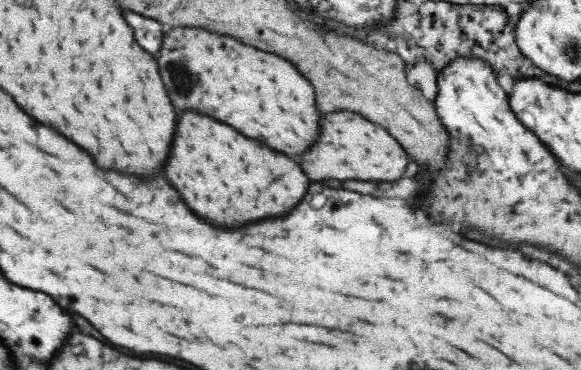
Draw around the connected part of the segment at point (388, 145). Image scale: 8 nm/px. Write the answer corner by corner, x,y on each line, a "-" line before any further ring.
331,112
327,114
325,120
319,120
319,138
317,142
311,146
309,152
305,152
301,158
297,158
301,170
305,172
305,176
309,180
385,180
385,182
393,182
399,180
405,166
407,166
407,154
401,150
401,146
379,126
371,124
369,120
361,118
359,114
351,114
351,112

